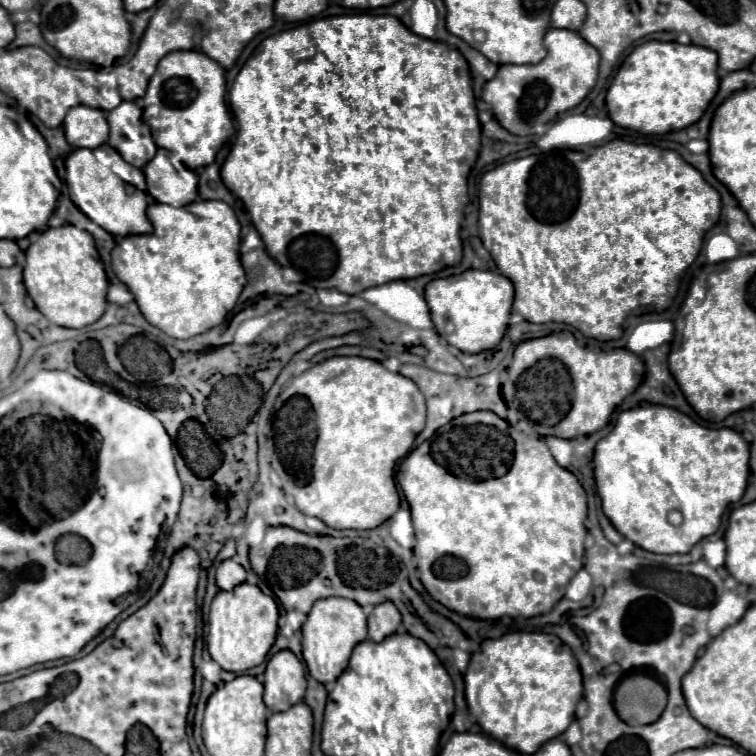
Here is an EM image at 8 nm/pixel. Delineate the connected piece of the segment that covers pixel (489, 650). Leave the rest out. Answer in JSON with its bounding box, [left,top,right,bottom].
[464,632,582,754]

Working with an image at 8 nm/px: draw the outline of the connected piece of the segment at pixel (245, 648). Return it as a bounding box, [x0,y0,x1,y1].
[208,584,278,672]

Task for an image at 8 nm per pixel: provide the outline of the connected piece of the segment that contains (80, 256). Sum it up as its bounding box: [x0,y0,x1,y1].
[24,224,108,328]

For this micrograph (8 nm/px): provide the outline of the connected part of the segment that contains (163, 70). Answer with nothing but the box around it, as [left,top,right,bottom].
[144,50,236,170]

